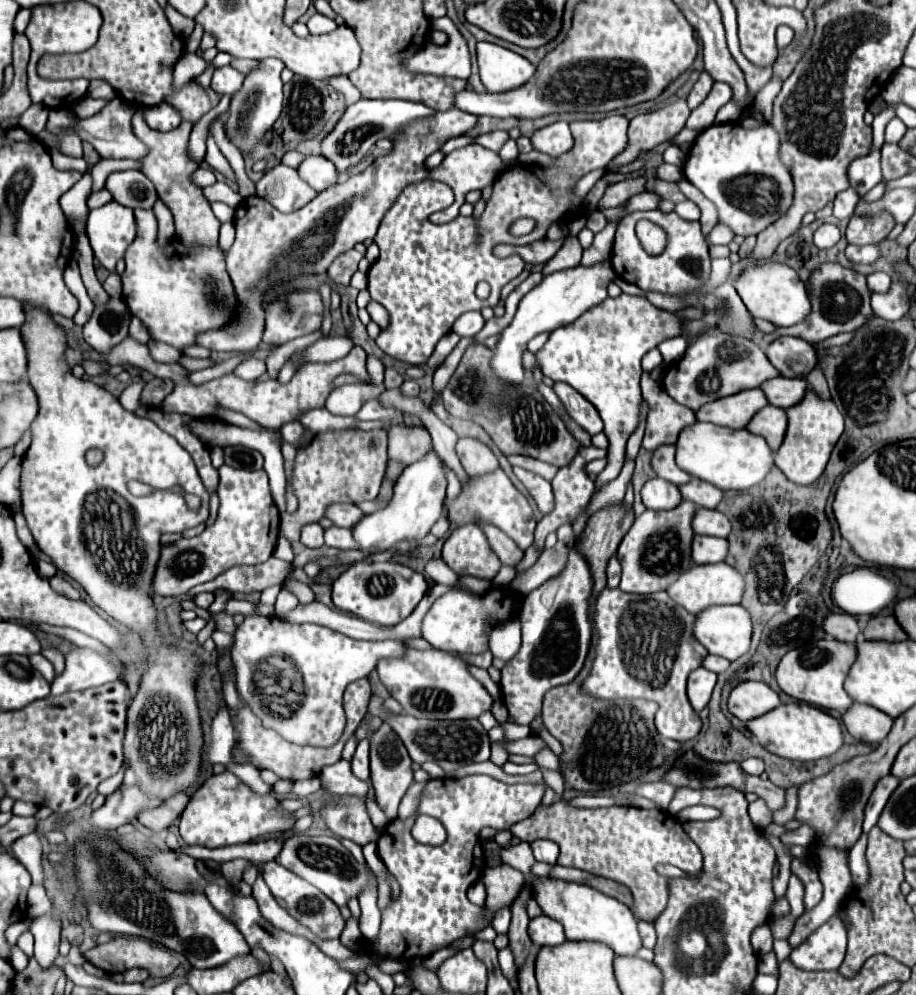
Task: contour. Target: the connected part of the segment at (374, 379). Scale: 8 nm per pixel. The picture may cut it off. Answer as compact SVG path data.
M368 357L368 375L370 375L372 387L378 387L384 383L384 365L378 357Z

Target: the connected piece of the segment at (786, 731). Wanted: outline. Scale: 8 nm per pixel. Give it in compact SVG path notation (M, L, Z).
M788 703L778 705L774 711L766 713L766 717L758 717L746 723L748 729L758 737L760 745L768 749L770 753L794 759L794 761L816 761L822 757L834 755L844 745L844 735L840 723L824 713L818 707L812 707L808 703Z

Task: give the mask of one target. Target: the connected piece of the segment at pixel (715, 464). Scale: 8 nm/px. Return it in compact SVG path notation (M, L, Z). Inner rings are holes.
M694 423L678 437L676 463L692 477L708 481L722 491L740 491L764 481L764 477L774 467L774 451L766 445L764 437L754 435L748 429L730 429L714 423Z

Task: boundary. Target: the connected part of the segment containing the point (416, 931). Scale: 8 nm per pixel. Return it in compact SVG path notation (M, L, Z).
M466 775L460 779L428 781L424 793L422 793L422 799L420 799L418 813L426 813L426 815L432 815L438 821L442 821L442 825L446 827L448 839L440 847L430 847L430 845L418 843L410 835L414 819L406 819L406 821L396 819L384 827L380 841L378 841L378 855L384 861L384 865L388 867L388 871L396 873L400 895L398 895L398 899L390 899L386 909L382 909L380 933L374 939L364 941L366 951L380 959L398 959L398 961L408 961L408 955L410 955L410 961L412 961L416 957L418 959L430 957L438 949L454 943L458 937L466 937L466 935L482 929L486 925L486 911L482 905L474 905L466 897L468 887L474 885L482 877L482 871L486 867L486 855L482 851L478 831L482 827L502 827L502 825L504 825L504 829L510 829L510 825L524 821L538 809L540 801L544 797L544 791L546 791L544 783L508 785L490 775Z

